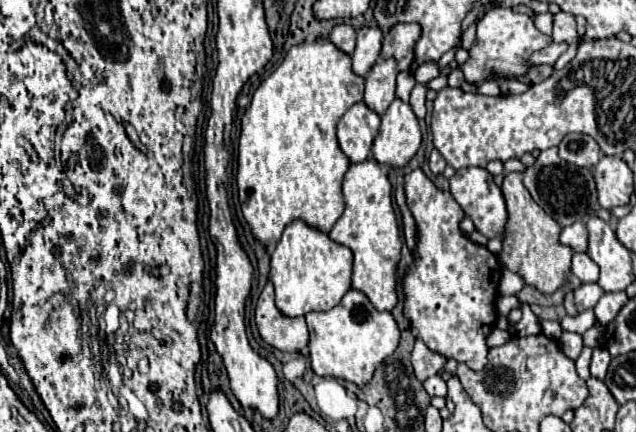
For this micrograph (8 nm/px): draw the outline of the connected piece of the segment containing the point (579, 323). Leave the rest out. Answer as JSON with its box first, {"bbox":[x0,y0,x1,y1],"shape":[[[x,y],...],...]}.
{"bbox":[560,310,596,334],"shape":[[[586,310],[586,312],[580,312],[576,318],[570,318],[566,316],[560,324],[566,332],[576,332],[576,334],[584,334],[588,328],[592,328],[596,322],[596,316],[594,316],[594,310]]]}

